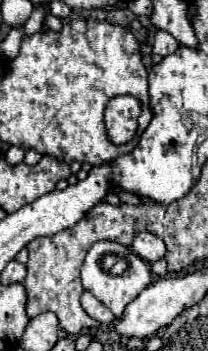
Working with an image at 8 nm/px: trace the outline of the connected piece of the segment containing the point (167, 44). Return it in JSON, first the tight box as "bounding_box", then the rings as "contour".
{"bounding_box":[151,30,179,56],"contour":[[[159,30],[151,42],[151,48],[153,48],[153,54],[159,54],[159,56],[167,56],[171,52],[175,52],[175,48],[179,48],[179,42],[169,34],[169,32],[163,32]]]}

